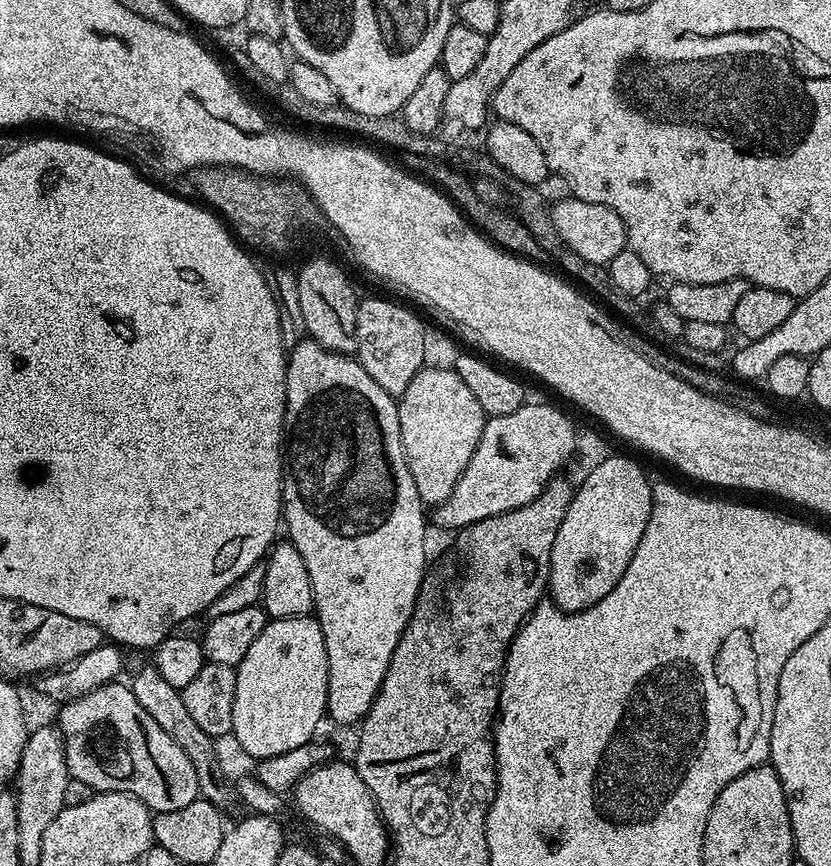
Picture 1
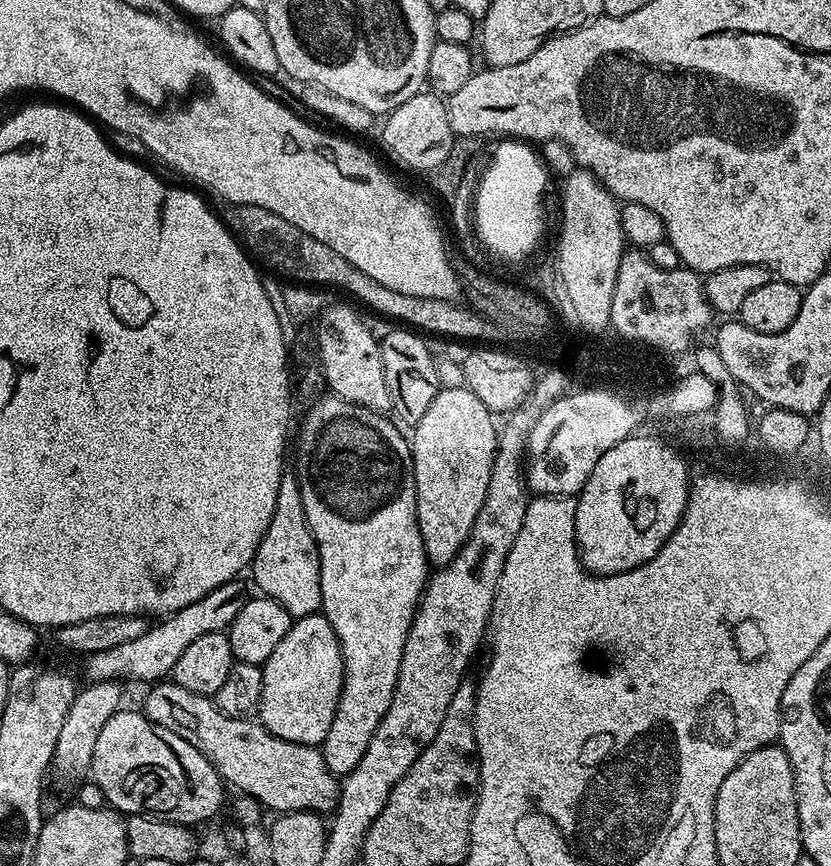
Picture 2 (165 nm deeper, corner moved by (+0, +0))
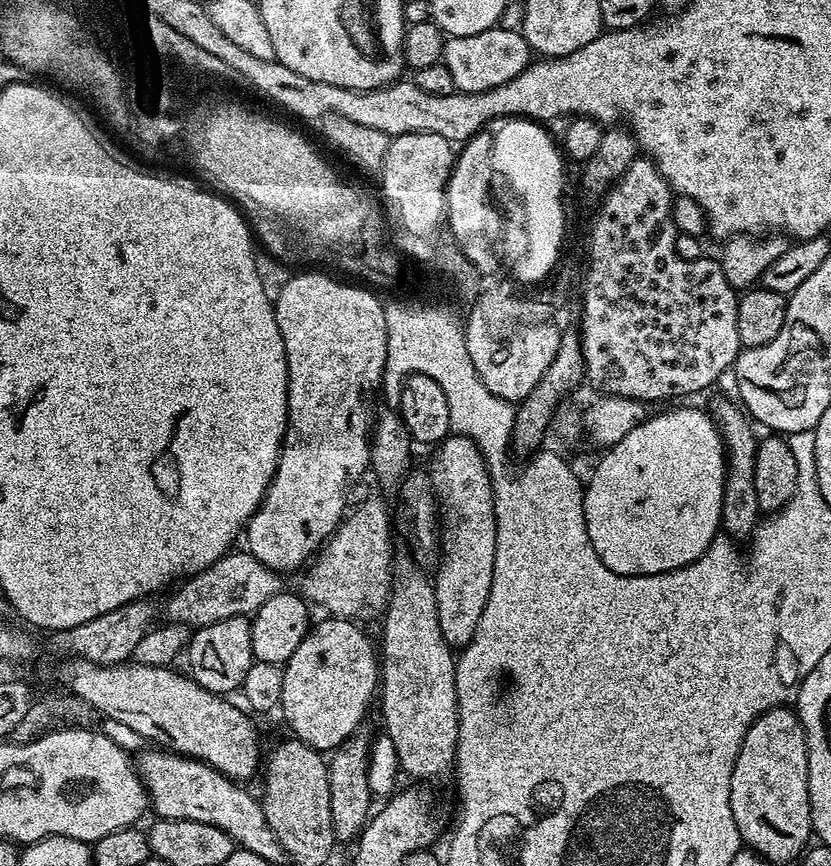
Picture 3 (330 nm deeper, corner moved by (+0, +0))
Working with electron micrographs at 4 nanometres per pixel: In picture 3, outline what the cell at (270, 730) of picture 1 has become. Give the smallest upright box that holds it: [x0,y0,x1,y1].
[279,618,378,754]

